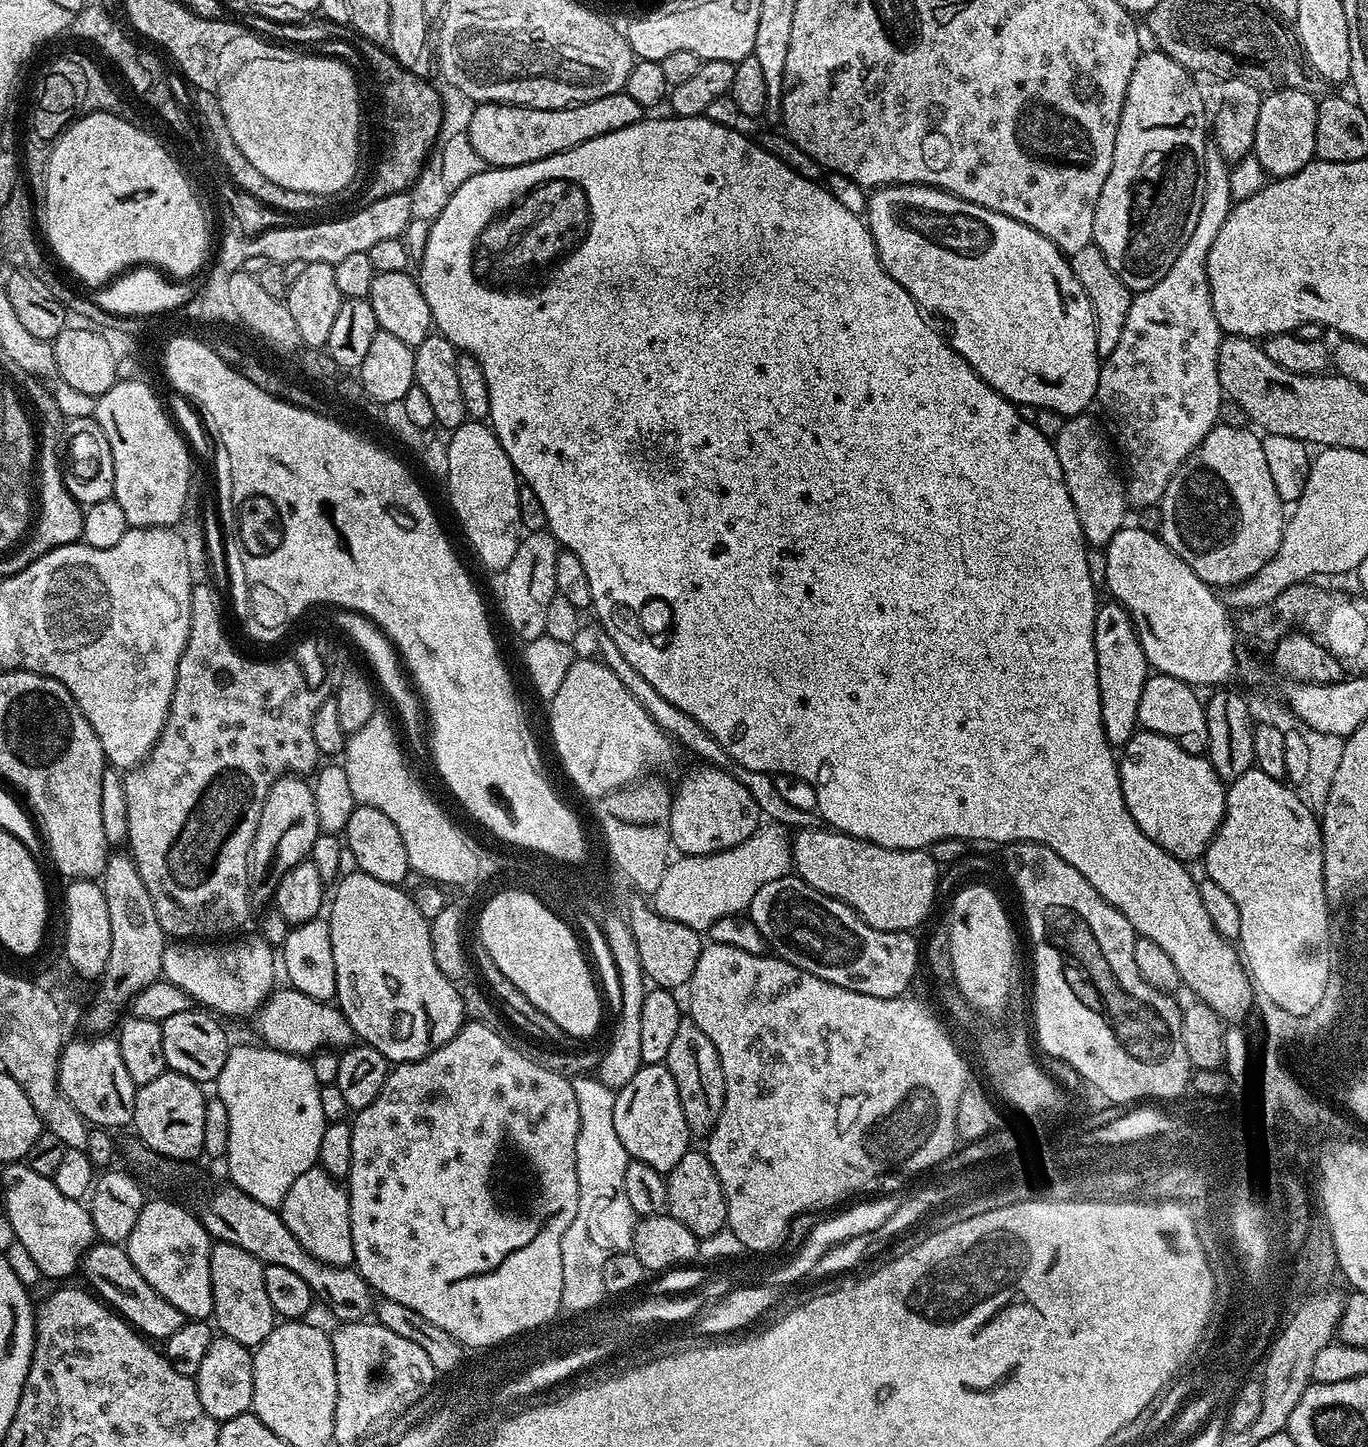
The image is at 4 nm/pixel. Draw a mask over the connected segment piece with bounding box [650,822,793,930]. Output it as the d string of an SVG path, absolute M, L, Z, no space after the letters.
M771 822L757 828L746 842L733 848L712 852L709 856L681 855L676 859L669 863L666 874L662 874L658 890L651 893L650 904L658 915L692 925L697 930L708 928L735 912L743 913L766 882L789 875L793 867L789 833Z

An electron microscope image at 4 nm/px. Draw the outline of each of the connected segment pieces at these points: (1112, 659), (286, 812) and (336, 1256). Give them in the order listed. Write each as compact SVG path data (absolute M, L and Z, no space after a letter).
M1115 602L1101 603L1094 618L1094 650L1098 666L1098 694L1102 706L1102 726L1109 744L1123 746L1136 735L1138 702L1142 699L1142 686L1148 680L1148 659L1136 633L1130 614Z
M296 774L280 776L270 786L258 830L254 834L250 857L250 900L253 905L264 904L276 895L278 882L294 866L309 859L317 836L321 835L318 810L314 806L312 784Z
M319 1166L298 1174L294 1186L286 1190L286 1198L280 1203L279 1214L286 1222L286 1230L302 1242L302 1246L318 1262L348 1266L354 1261L354 1242L350 1234L350 1206L345 1185Z

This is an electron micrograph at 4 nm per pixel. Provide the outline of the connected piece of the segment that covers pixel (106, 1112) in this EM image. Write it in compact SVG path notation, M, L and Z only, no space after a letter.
M96 1034L92 1040L72 1040L60 1052L57 1082L65 1098L73 1104L89 1125L115 1130L128 1128L134 1118L134 1098L138 1085L130 1078L122 1062L115 1035Z

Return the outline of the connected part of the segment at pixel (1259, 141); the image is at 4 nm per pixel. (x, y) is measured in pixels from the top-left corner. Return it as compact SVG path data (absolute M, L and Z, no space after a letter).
M1282 88L1267 93L1260 101L1252 152L1269 177L1293 176L1311 164L1315 157L1314 130L1318 100L1310 93L1299 88Z

